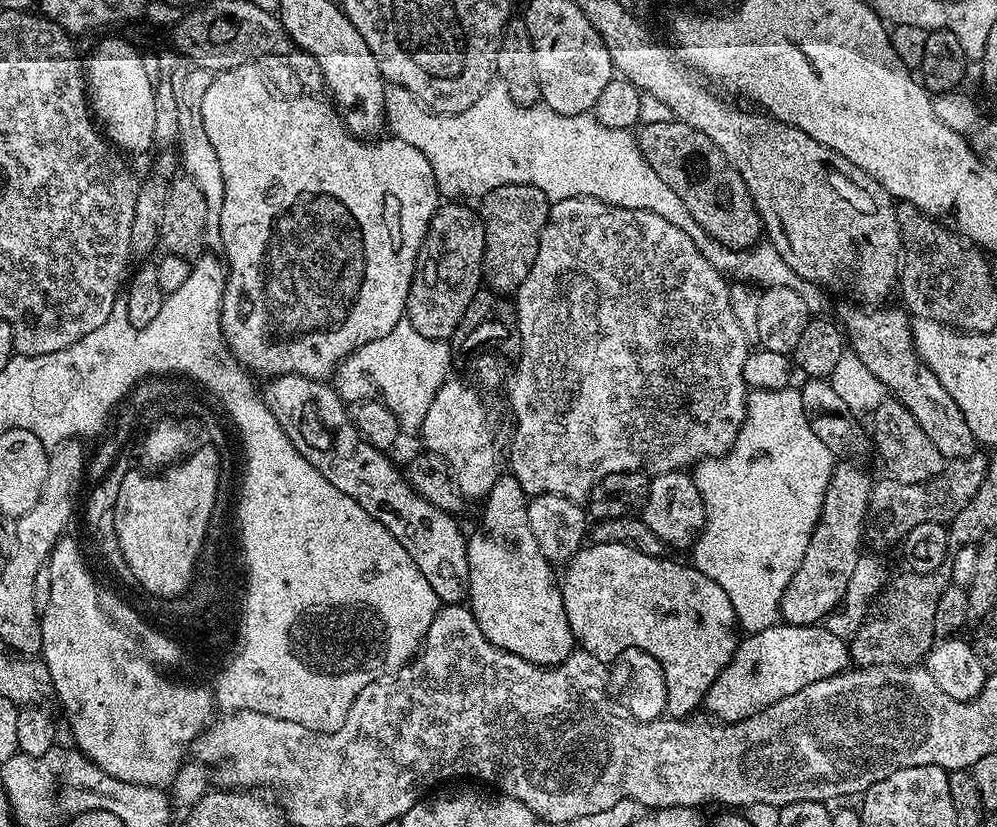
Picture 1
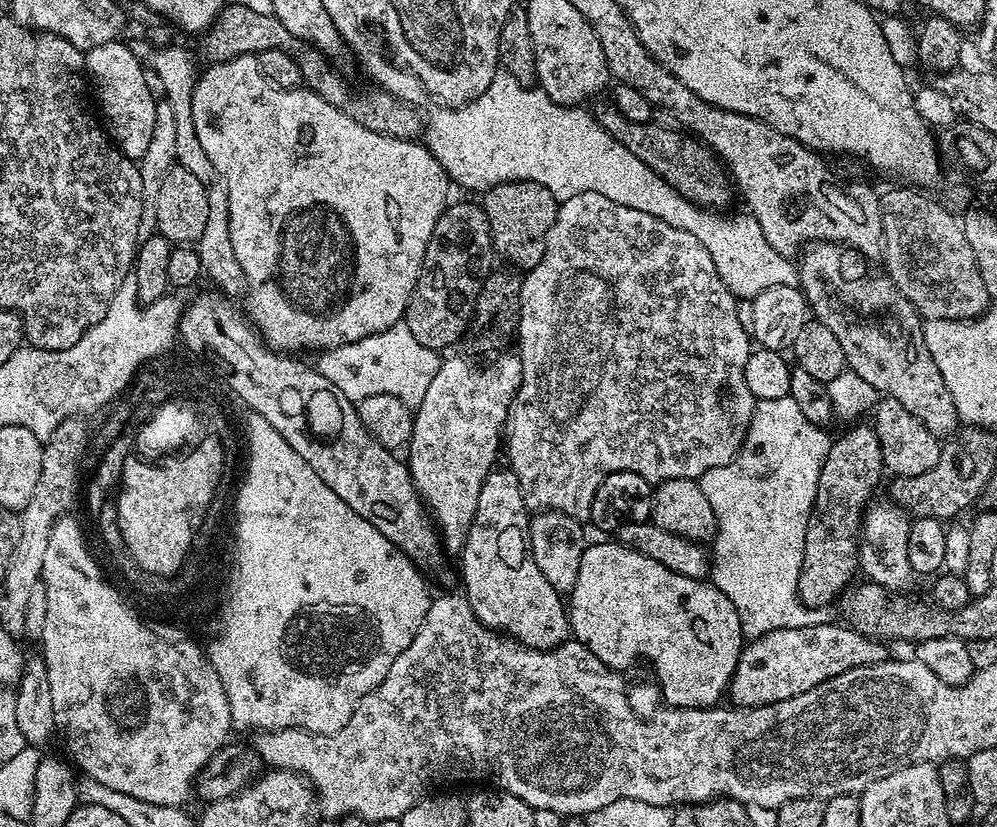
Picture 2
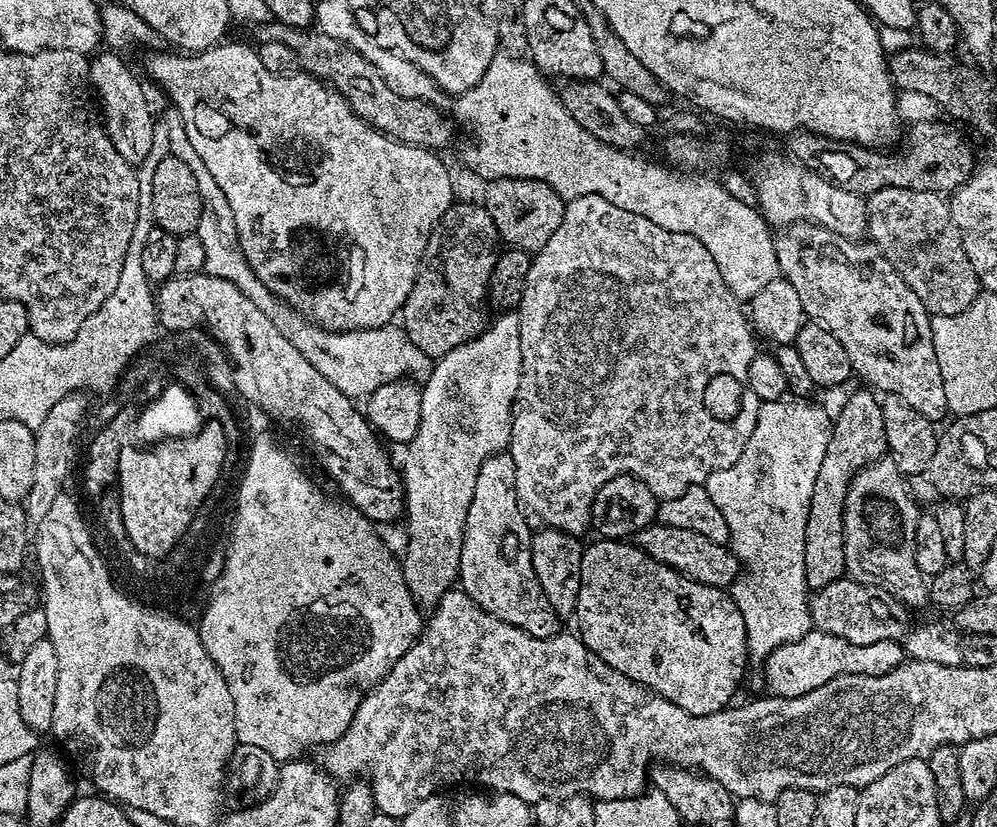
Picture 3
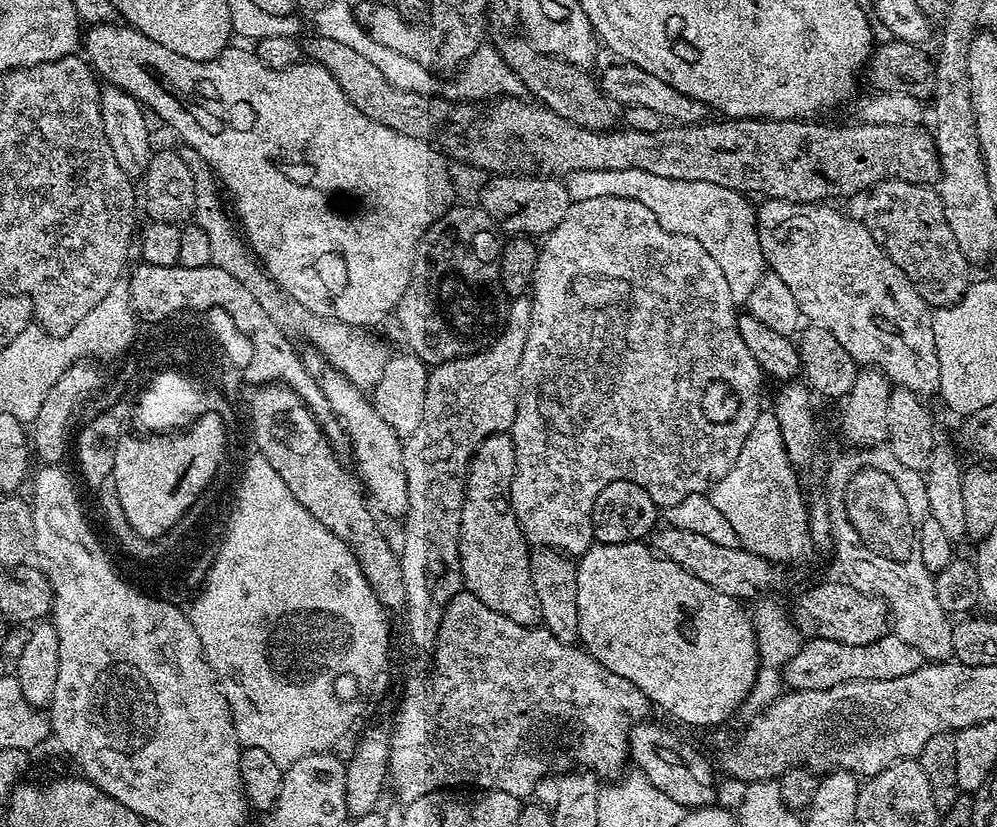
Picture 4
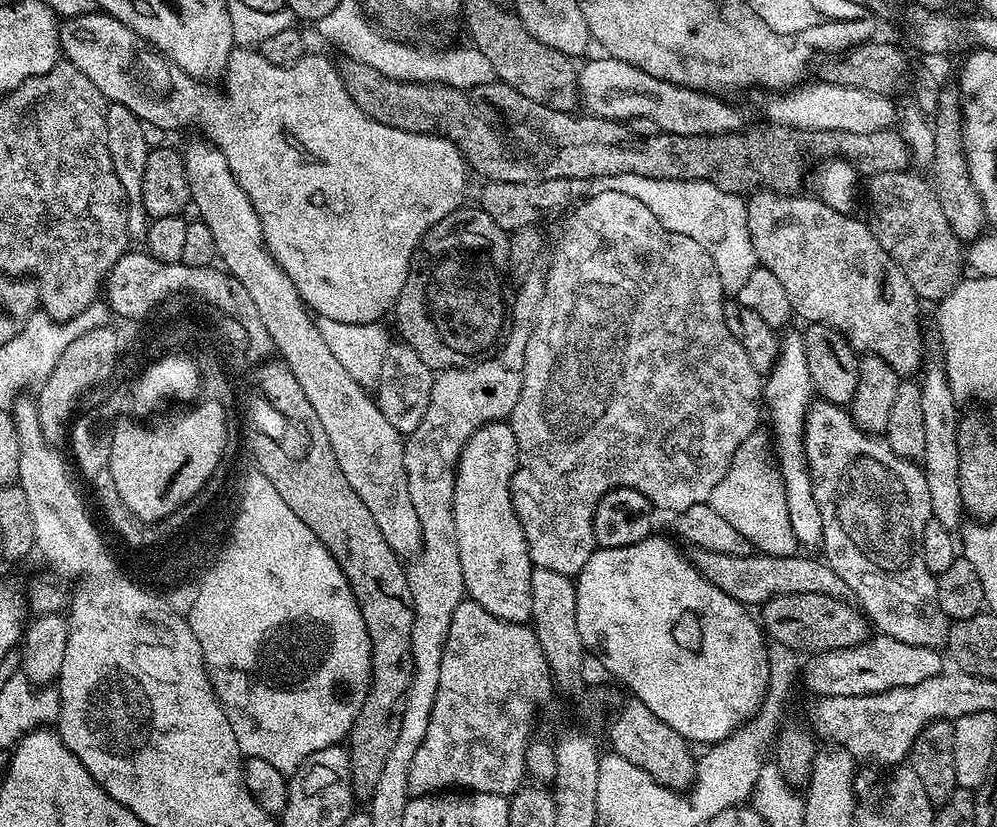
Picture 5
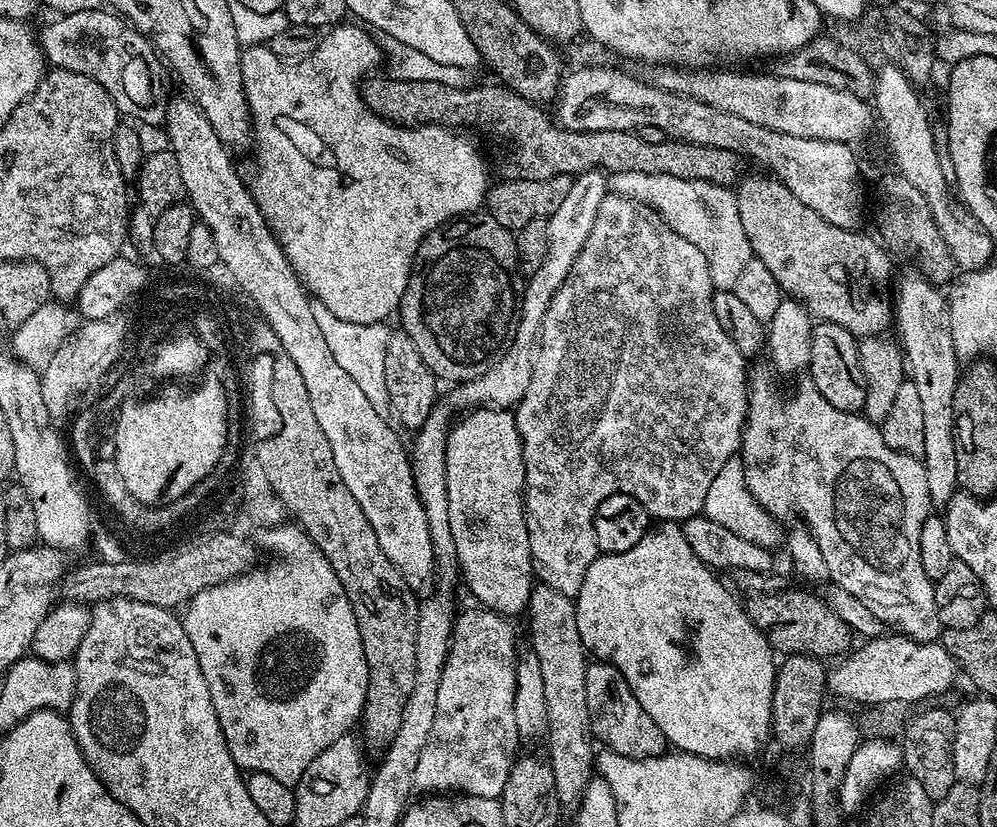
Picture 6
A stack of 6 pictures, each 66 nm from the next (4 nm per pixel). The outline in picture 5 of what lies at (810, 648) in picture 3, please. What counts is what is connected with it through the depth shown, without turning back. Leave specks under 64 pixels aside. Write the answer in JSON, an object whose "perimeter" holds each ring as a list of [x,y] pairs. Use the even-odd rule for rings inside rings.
{"perimeter":[[[876,634],[864,644],[853,648],[839,648],[829,652],[817,652],[808,665],[803,665],[802,682],[813,692],[813,697],[821,696],[861,696],[885,692],[891,688],[909,688],[926,682],[926,678],[941,675],[941,653],[935,648],[910,646],[910,642],[898,642],[898,638]]]}

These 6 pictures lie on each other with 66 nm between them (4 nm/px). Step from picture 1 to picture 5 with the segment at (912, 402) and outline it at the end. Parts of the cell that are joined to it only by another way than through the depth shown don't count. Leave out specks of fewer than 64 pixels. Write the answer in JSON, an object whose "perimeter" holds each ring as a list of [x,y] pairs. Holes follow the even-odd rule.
{"perimeter":[[[757,190],[747,197],[748,229],[757,261],[782,282],[797,317],[838,330],[858,354],[882,358],[902,378],[915,377],[925,363],[924,344],[920,341],[922,304],[906,274],[882,250],[863,219],[855,220],[855,215],[834,210],[815,195],[804,195]]]}

